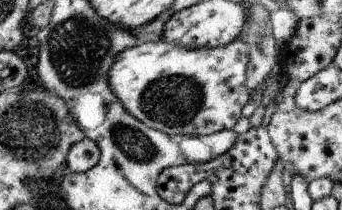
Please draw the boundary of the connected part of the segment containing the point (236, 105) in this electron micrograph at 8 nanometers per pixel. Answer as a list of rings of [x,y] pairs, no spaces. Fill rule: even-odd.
[[[239,39],[226,46],[214,48],[182,48],[159,40],[156,42],[138,43],[123,50],[108,71],[111,91],[123,104],[123,107],[135,119],[147,127],[167,132],[169,135],[186,137],[208,136],[215,132],[233,129],[241,117],[243,105],[249,101],[246,71],[249,67],[247,44]]]

